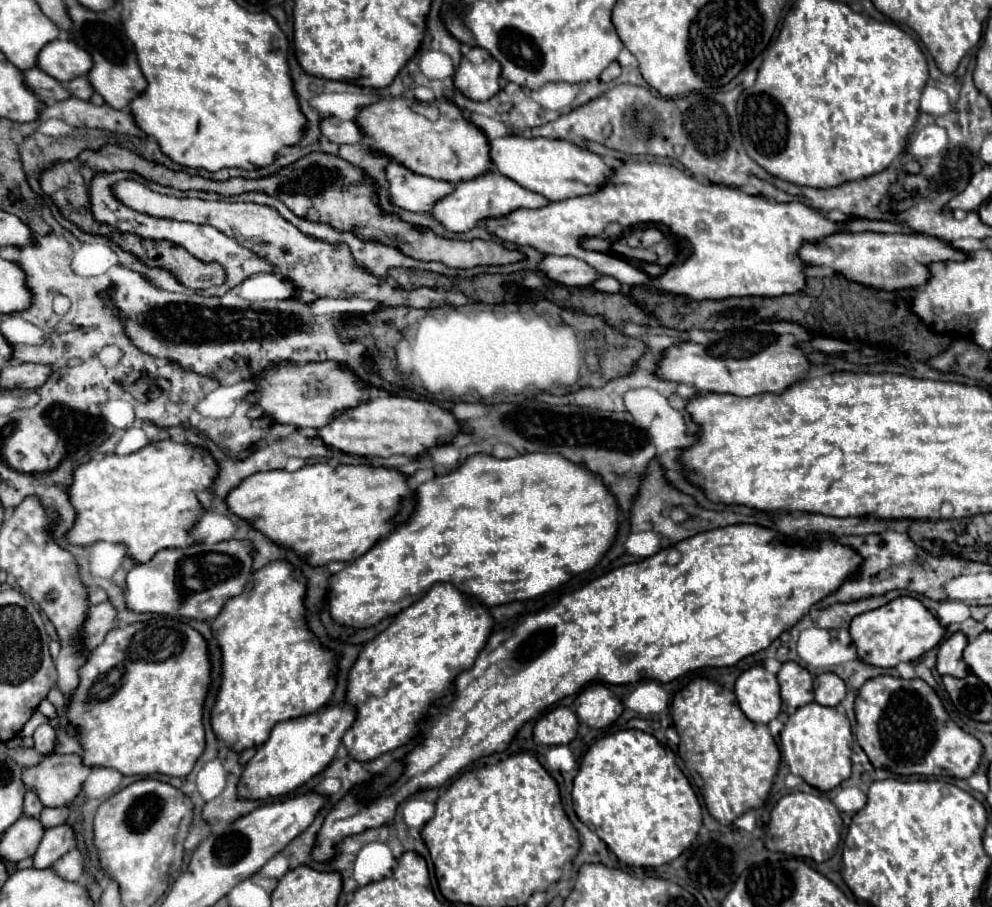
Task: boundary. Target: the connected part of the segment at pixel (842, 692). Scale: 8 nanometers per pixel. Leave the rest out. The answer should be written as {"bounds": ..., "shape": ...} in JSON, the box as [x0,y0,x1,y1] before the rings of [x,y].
{"bounds":[814,672,846,706],"shape":[[[826,672],[814,678],[814,700],[822,706],[838,706],[846,696],[846,686],[840,676]]]}

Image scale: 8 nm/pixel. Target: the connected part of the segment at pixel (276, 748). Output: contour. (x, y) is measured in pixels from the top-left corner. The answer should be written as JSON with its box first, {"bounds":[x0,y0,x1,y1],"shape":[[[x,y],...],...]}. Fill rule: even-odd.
{"bounds":[238,704,356,800],"shape":[[[338,704],[324,708],[318,714],[276,724],[270,732],[270,738],[256,750],[252,760],[244,766],[242,776],[238,780],[238,796],[242,800],[280,798],[304,786],[310,778],[320,774],[332,762],[336,750],[342,744],[342,736],[352,726],[354,718],[356,712],[348,704]]]}

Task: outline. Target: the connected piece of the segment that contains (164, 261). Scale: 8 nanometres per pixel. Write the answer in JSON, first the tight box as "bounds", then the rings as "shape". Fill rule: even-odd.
{"bounds":[108,230,226,288],"shape":[[[112,230],[108,234],[108,238],[120,246],[124,252],[130,252],[134,254],[142,264],[146,264],[148,268],[164,268],[164,270],[170,270],[176,280],[188,288],[210,288],[210,286],[218,286],[224,282],[226,274],[224,270],[220,270],[220,266],[216,266],[214,262],[212,264],[204,264],[204,262],[196,262],[196,258],[192,258],[192,254],[188,254],[182,246],[176,246],[172,242],[156,242],[156,240],[146,240],[146,238],[140,238],[136,234],[120,234],[118,230]]]}

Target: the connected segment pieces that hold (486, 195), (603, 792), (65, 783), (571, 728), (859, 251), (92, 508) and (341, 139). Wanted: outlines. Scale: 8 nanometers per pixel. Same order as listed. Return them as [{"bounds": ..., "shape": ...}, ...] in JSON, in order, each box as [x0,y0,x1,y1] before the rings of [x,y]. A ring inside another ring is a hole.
[{"bounds":[430,171,548,232],"shape":[[[489,171],[472,180],[454,184],[452,194],[438,200],[432,206],[430,214],[436,222],[440,222],[450,232],[468,232],[476,226],[476,222],[480,222],[480,218],[488,218],[488,214],[508,214],[508,210],[518,210],[520,206],[536,208],[536,206],[546,206],[546,204],[548,200],[540,198],[540,194],[532,194],[530,190],[516,186],[516,182],[512,182],[510,178],[504,178],[502,174]]]},{"bounds":[572,730,702,866],"shape":[[[622,730],[596,740],[580,762],[574,778],[572,802],[578,818],[594,830],[608,848],[628,866],[662,866],[678,858],[696,838],[702,826],[702,808],[688,778],[676,766],[674,752],[662,746],[652,734],[640,730]]]},{"bounds":[22,754,92,806],"shape":[[[48,754],[38,764],[26,766],[22,782],[34,790],[42,806],[64,806],[80,792],[92,768],[84,766],[78,754]]]},{"bounds":[534,708,578,746],"shape":[[[552,708],[534,726],[534,742],[540,746],[568,744],[576,738],[578,716],[568,708]]]},{"bounds":[798,232,966,290],"shape":[[[836,232],[814,244],[802,244],[798,250],[800,260],[806,266],[828,266],[840,272],[846,280],[880,288],[880,290],[908,290],[918,288],[928,280],[928,264],[932,262],[960,262],[966,258],[964,252],[950,248],[938,238],[928,238],[924,234],[848,234]]]},{"bounds":[64,440,216,562],"shape":[[[172,440],[150,442],[142,450],[118,456],[106,454],[104,458],[92,458],[80,464],[72,472],[72,482],[66,488],[70,504],[76,512],[74,526],[64,534],[64,538],[74,546],[88,546],[94,542],[122,544],[134,562],[148,562],[156,552],[164,548],[184,548],[194,544],[188,530],[196,522],[196,514],[202,506],[196,498],[196,490],[208,490],[212,478],[216,478],[216,462],[210,452],[200,450],[190,444],[176,444]]]},{"bounds":[320,116,362,144],"shape":[[[328,116],[328,118],[320,120],[320,134],[334,144],[358,144],[358,142],[362,142],[360,130],[356,130],[356,124],[340,120],[336,116]]]}]

